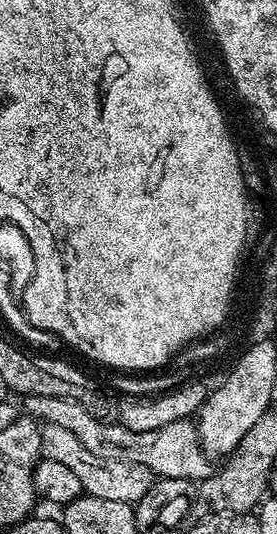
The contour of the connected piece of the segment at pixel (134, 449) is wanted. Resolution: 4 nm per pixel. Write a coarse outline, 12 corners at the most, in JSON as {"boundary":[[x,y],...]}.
{"boundary":[[27,395],[23,411],[59,425],[102,461],[163,479],[215,471],[193,419],[135,433],[79,401]]}

